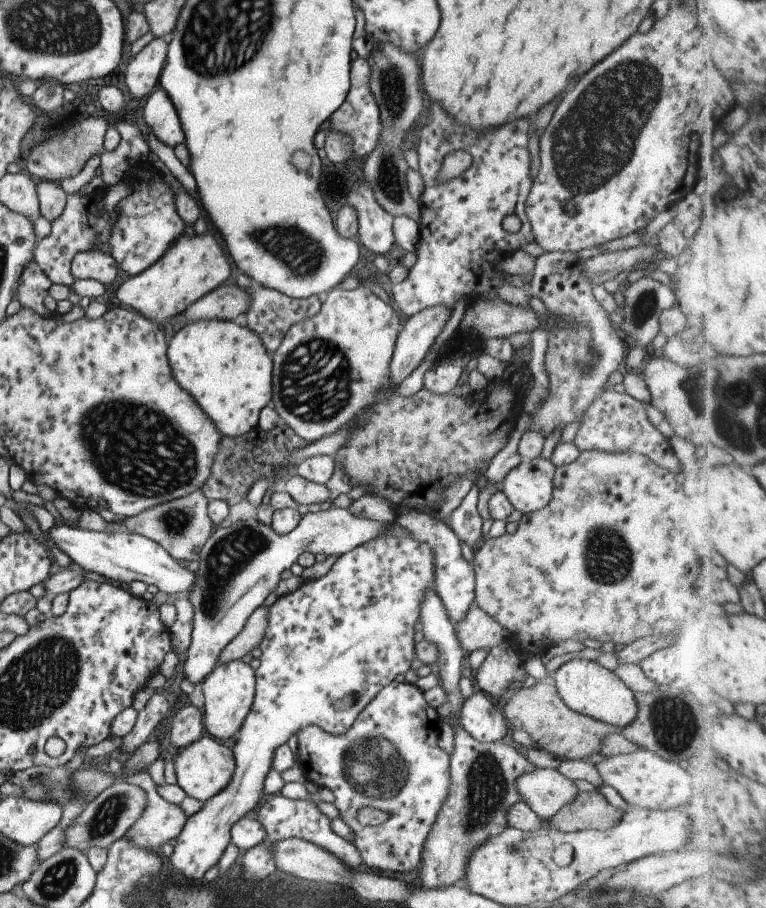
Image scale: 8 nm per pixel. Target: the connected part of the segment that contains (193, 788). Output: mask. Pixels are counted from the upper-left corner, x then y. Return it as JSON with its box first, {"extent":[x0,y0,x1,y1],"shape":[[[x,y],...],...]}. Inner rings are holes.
{"extent":[174,736,236,803],"shape":[[[210,736],[201,737],[190,747],[181,749],[174,763],[178,779],[177,786],[186,792],[187,797],[194,798],[200,803],[206,803],[214,796],[220,795],[220,792],[223,792],[228,784],[231,784],[236,769],[233,750]]]}

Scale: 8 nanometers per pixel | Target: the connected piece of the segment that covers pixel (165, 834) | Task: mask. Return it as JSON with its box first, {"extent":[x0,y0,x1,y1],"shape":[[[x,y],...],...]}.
{"extent":[109,759,190,850],"shape":[[[116,759],[109,760],[109,767],[112,774],[116,778],[127,784],[138,786],[140,789],[145,791],[147,795],[147,804],[145,807],[145,813],[140,816],[140,819],[127,831],[126,836],[129,838],[131,843],[138,845],[139,847],[145,847],[146,849],[159,850],[163,844],[169,843],[172,839],[182,833],[185,823],[190,816],[186,815],[180,808],[179,805],[171,804],[167,802],[158,793],[157,785],[152,781],[147,771],[138,771],[134,774],[126,774],[122,768],[122,764]]]}

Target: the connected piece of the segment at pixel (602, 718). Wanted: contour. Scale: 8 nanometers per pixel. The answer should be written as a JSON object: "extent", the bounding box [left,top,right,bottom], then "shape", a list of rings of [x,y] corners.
{"extent":[552,658,637,731],"shape":[[[578,658],[566,662],[552,674],[552,684],[568,708],[600,723],[622,731],[637,718],[635,693],[619,680],[614,671],[599,666],[595,661]]]}

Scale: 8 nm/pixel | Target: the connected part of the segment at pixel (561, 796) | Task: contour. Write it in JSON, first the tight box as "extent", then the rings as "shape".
{"extent":[516,767,580,823],"shape":[[[541,767],[524,774],[516,782],[516,787],[522,801],[543,823],[549,822],[562,808],[571,804],[580,792],[575,782],[558,770]]]}

